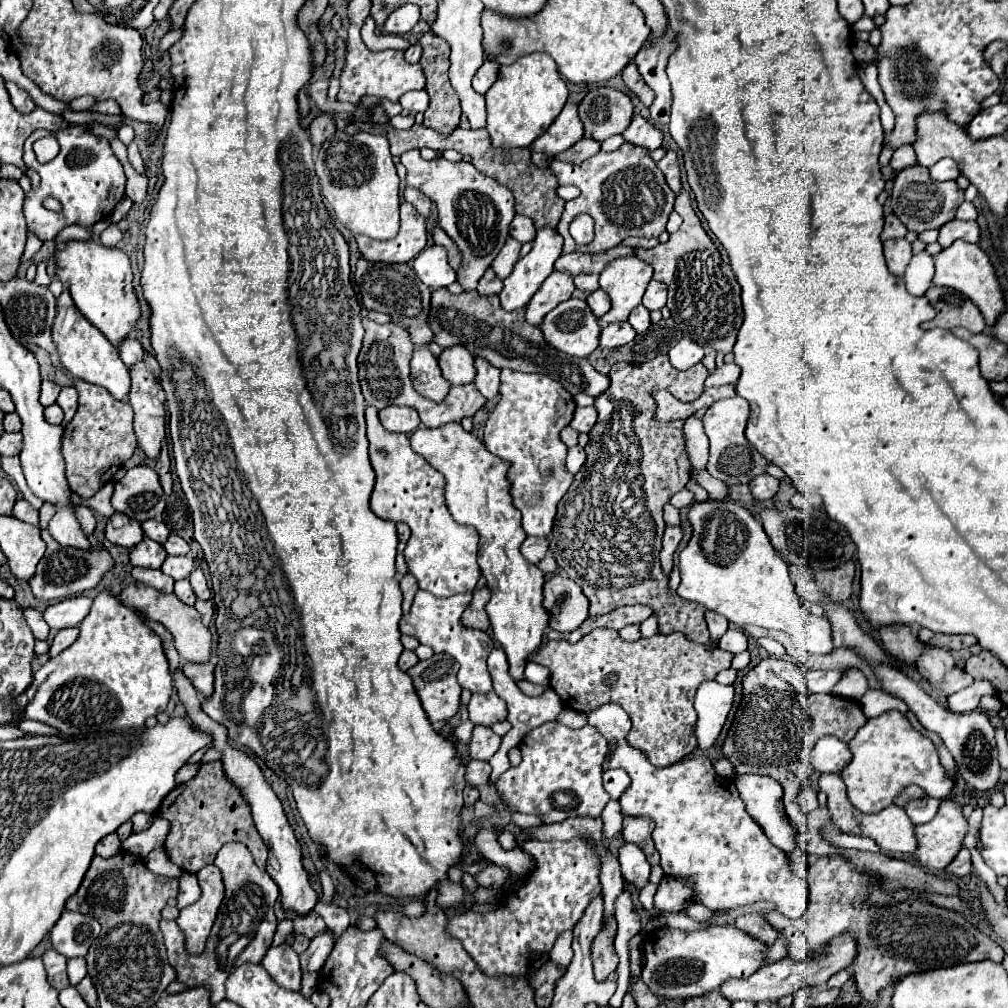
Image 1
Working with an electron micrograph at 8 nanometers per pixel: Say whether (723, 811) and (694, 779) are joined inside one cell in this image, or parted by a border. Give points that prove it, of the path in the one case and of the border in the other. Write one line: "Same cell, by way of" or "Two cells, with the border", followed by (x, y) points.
Same cell, by way of (720, 816), (707, 822), (689, 784)

